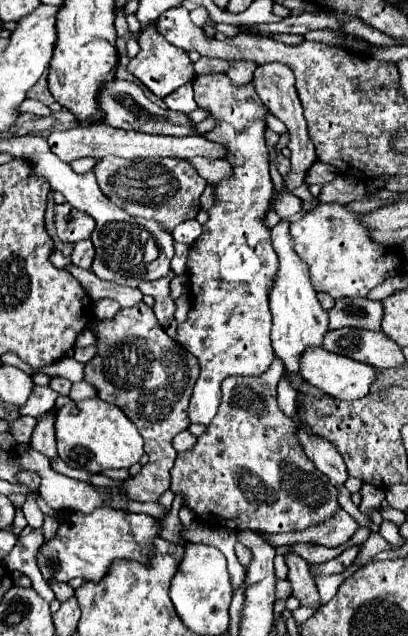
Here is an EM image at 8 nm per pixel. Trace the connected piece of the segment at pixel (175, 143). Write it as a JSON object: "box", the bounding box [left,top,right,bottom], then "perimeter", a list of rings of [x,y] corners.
{"box":[48,124,228,162],"perimeter":[[[92,124],[90,128],[70,128],[70,130],[54,130],[48,136],[48,144],[52,148],[52,152],[62,160],[62,162],[72,162],[84,156],[92,156],[92,158],[106,158],[106,156],[118,156],[118,158],[180,158],[180,160],[188,160],[188,158],[228,158],[228,150],[226,146],[220,146],[212,140],[206,140],[204,136],[188,136],[188,138],[176,138],[176,136],[152,136],[152,134],[144,134],[144,132],[136,132],[136,130],[116,130],[112,126],[106,124]]]}

